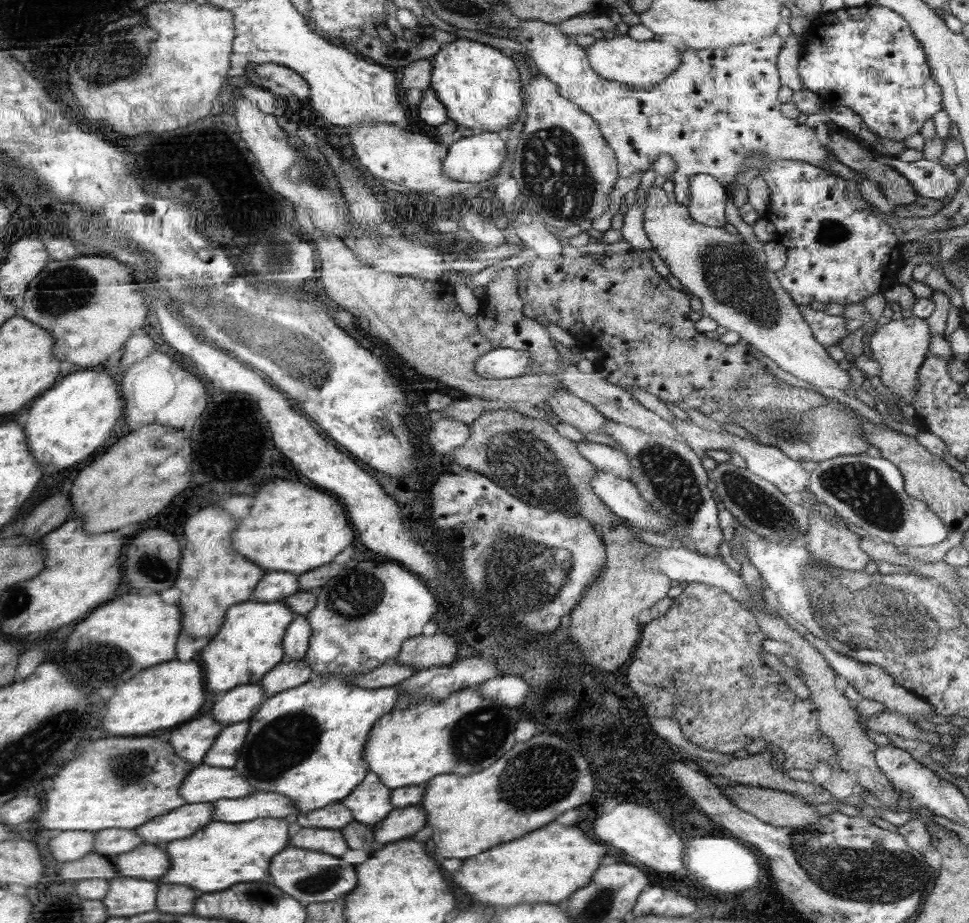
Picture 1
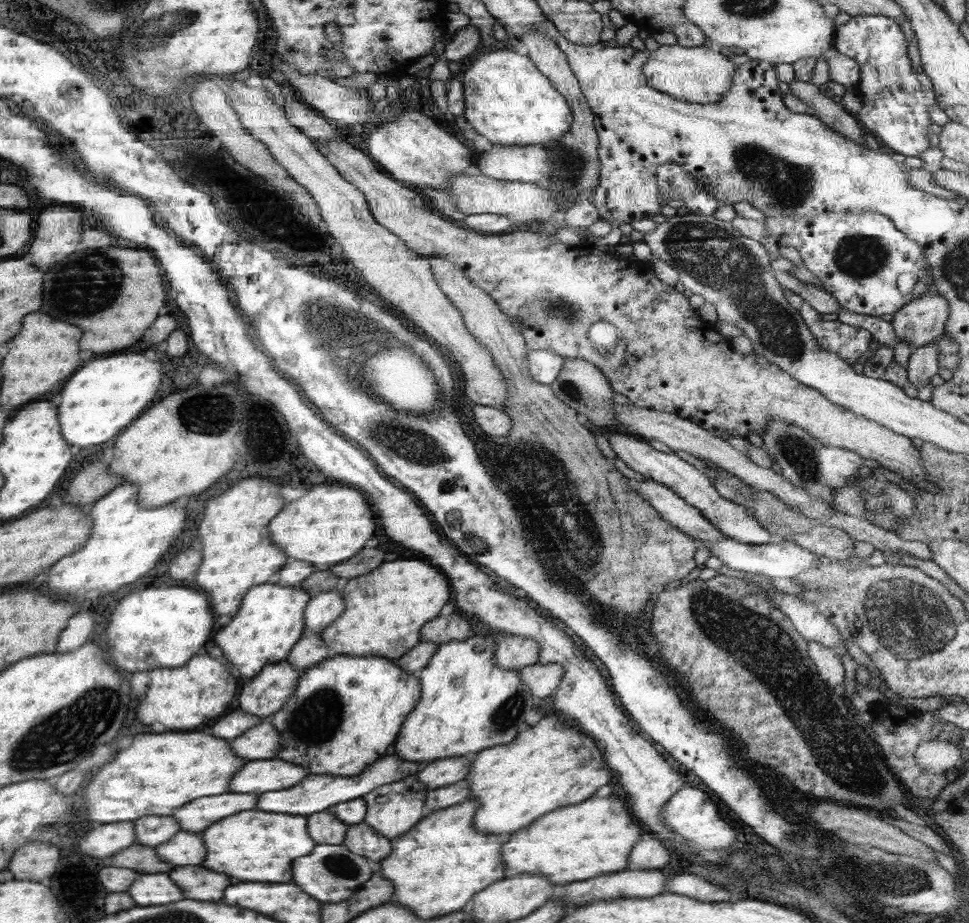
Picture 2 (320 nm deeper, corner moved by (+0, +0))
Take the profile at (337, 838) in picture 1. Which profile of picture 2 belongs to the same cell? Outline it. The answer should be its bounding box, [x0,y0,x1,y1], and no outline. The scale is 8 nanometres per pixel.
[308,812,348,845]

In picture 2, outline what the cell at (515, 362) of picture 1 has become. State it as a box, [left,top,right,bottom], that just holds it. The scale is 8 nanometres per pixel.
[528,350,564,386]

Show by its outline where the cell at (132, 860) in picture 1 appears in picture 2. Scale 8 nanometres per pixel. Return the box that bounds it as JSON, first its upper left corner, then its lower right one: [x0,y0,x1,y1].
[156,830,206,866]

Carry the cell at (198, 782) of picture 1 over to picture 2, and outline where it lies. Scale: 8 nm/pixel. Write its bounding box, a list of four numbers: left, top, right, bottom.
[232,760,310,794]

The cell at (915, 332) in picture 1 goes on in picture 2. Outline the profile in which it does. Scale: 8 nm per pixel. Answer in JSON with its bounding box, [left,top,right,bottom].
[891,285,949,348]

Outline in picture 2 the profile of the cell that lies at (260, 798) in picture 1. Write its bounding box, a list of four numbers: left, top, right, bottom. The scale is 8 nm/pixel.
[256,753,424,816]

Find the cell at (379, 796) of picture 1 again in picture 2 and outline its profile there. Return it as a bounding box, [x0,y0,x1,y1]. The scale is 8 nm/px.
[363,774,431,838]

